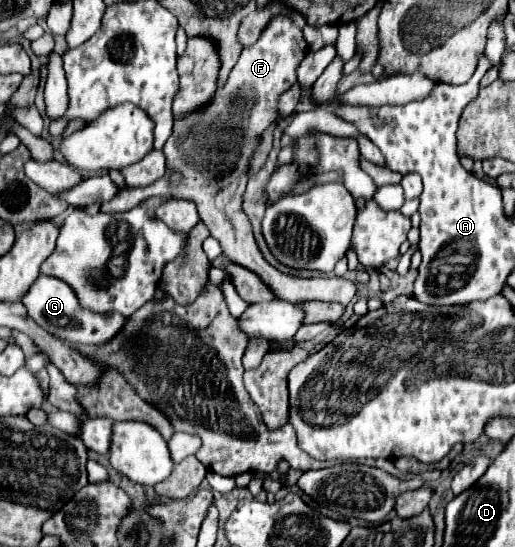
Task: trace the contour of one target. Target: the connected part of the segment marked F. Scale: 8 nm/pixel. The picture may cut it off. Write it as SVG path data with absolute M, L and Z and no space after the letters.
M275 17L261 33L259 41L241 51L241 57L237 65L231 69L225 87L217 89L211 105L199 113L189 115L187 119L175 117L173 135L167 139L163 147L163 153L167 157L167 175L149 187L125 187L125 191L121 191L113 201L101 207L101 213L129 211L151 195L167 195L171 171L173 169L181 171L185 179L179 187L171 189L173 197L195 201L203 223L207 225L211 235L221 243L223 255L229 261L255 271L283 301L299 303L299 301L317 299L317 301L337 301L341 305L347 305L357 291L357 285L353 281L347 281L343 277L305 279L291 273L281 273L279 269L271 267L263 257L261 249L257 247L253 227L243 211L249 155L257 145L259 135L277 119L275 101L283 91L287 91L297 81L295 69L305 55L307 55L307 43L303 39L303 33L287 17Z

